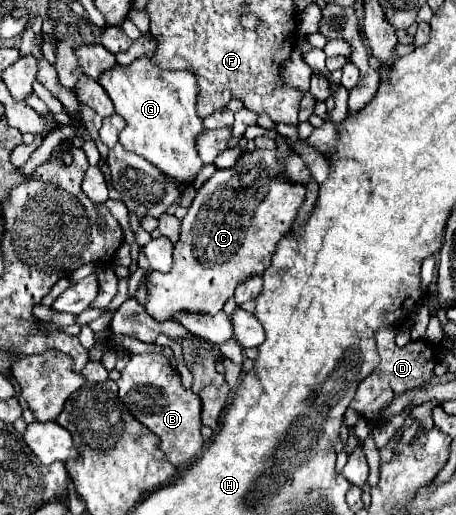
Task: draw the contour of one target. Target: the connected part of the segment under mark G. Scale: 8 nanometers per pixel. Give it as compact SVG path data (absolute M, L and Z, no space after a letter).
M141 56L127 66L115 64L111 70L103 72L97 82L111 98L115 114L119 114L127 122L125 130L119 134L119 142L127 150L155 164L173 180L191 184L197 172L203 168L203 162L199 160L195 148L195 136L199 136L199 132L205 132L203 122L195 112L195 74L163 70L155 66L149 56Z

